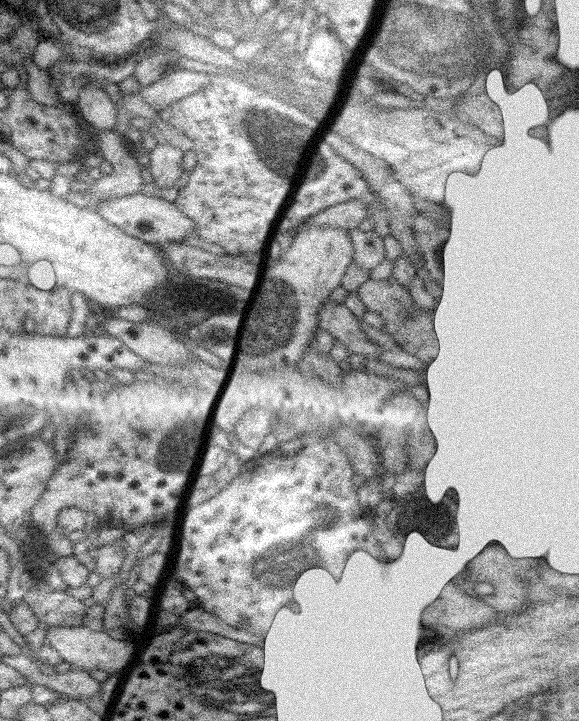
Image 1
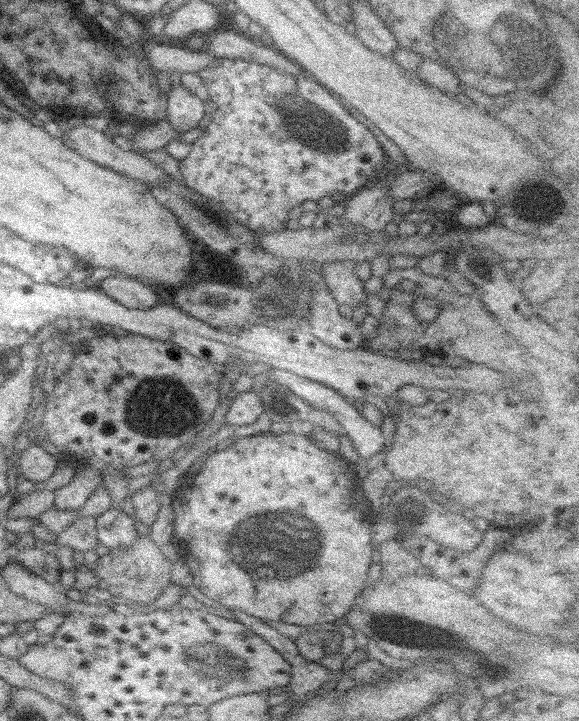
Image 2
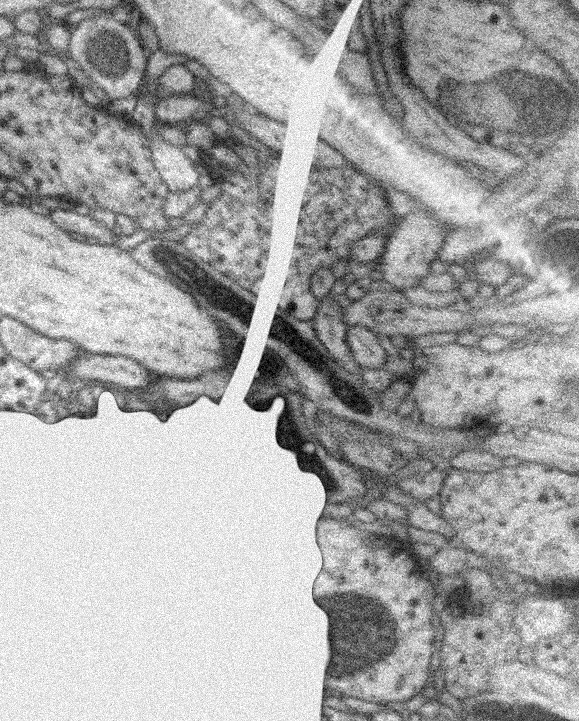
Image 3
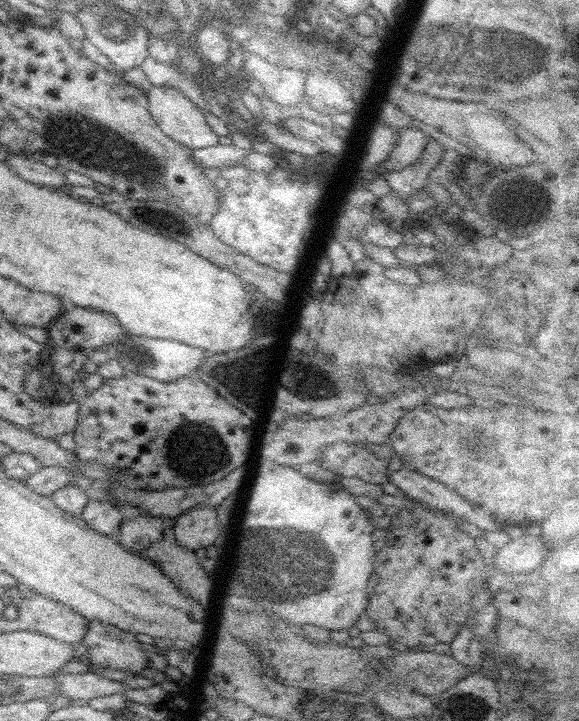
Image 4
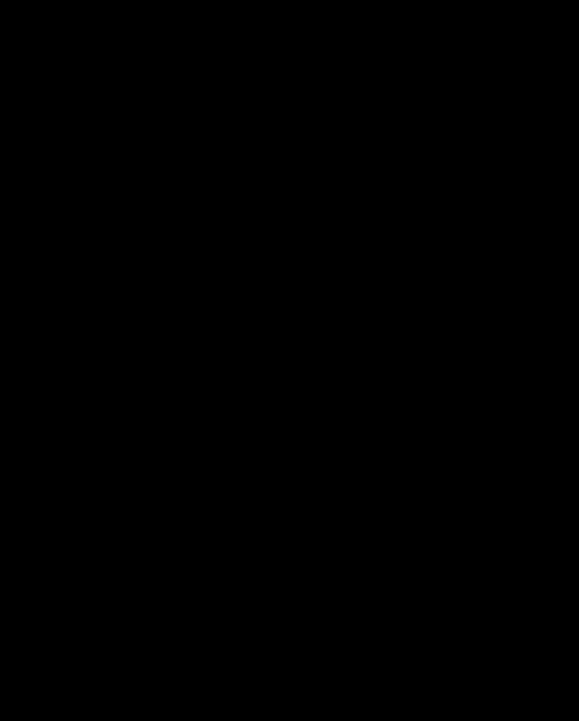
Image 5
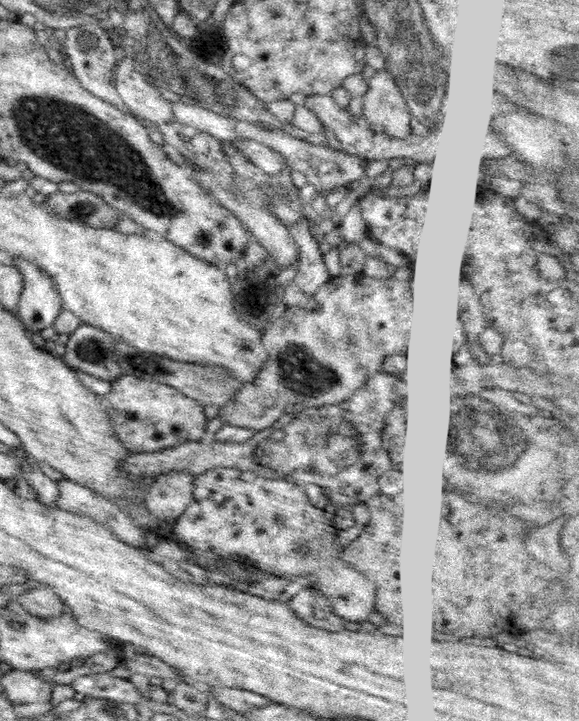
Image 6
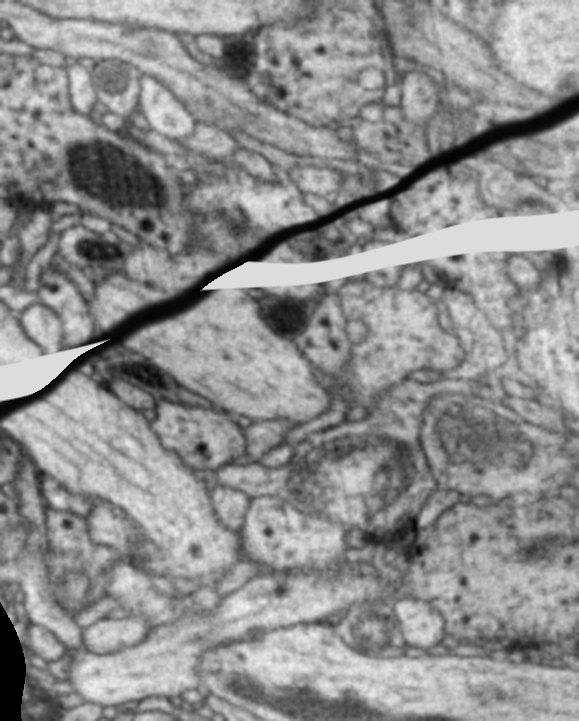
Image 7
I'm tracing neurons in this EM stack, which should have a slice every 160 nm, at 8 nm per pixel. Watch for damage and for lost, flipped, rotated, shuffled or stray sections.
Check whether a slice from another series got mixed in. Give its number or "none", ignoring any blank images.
none

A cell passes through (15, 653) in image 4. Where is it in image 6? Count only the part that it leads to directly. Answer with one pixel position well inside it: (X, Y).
(25, 643)

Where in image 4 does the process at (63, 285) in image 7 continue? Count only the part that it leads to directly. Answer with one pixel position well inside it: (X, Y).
(78, 328)

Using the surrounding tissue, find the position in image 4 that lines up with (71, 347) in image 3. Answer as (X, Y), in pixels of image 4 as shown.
(69, 309)

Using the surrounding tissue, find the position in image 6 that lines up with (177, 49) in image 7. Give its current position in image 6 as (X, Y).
(148, 23)

